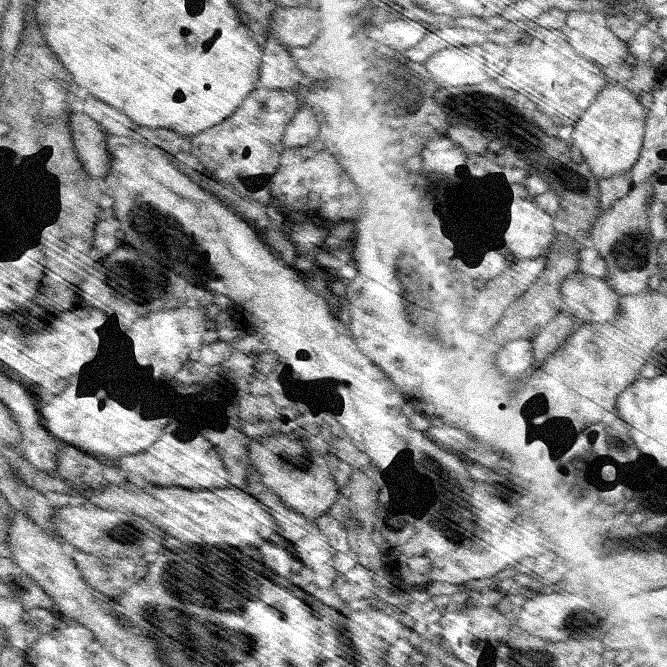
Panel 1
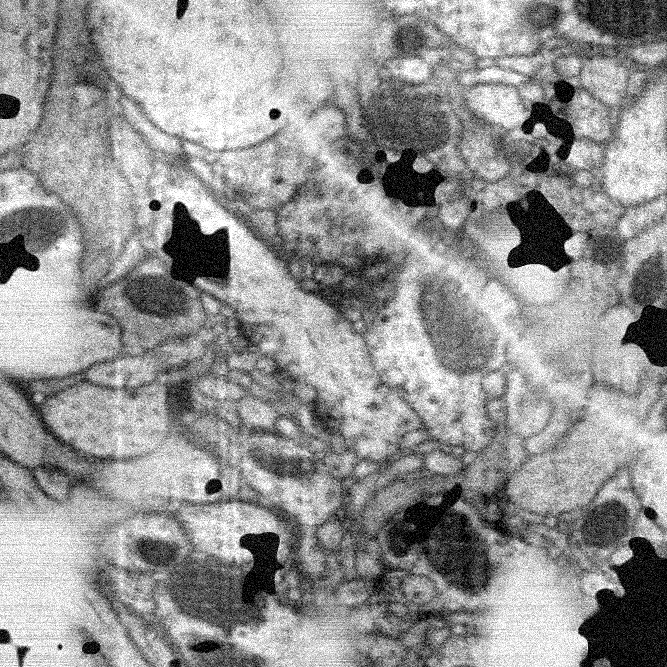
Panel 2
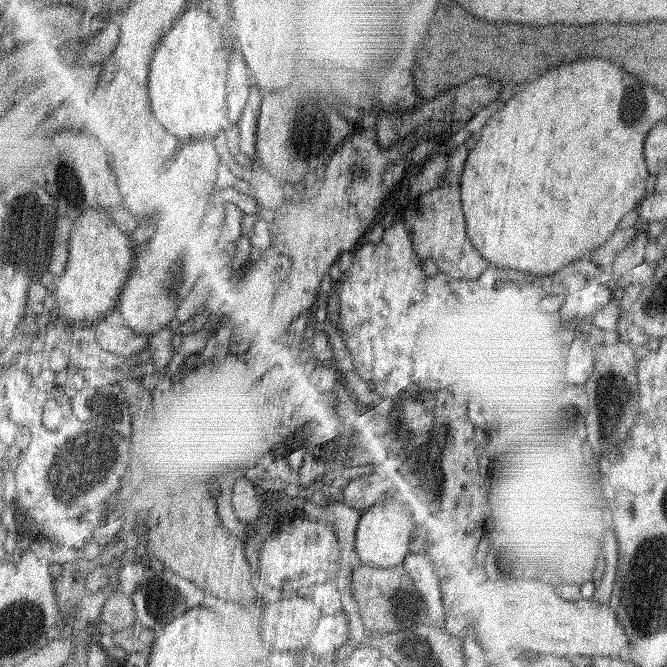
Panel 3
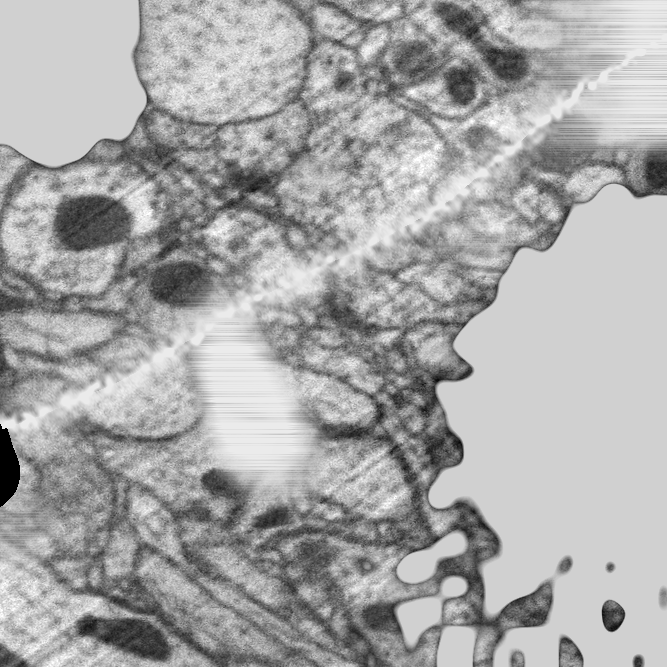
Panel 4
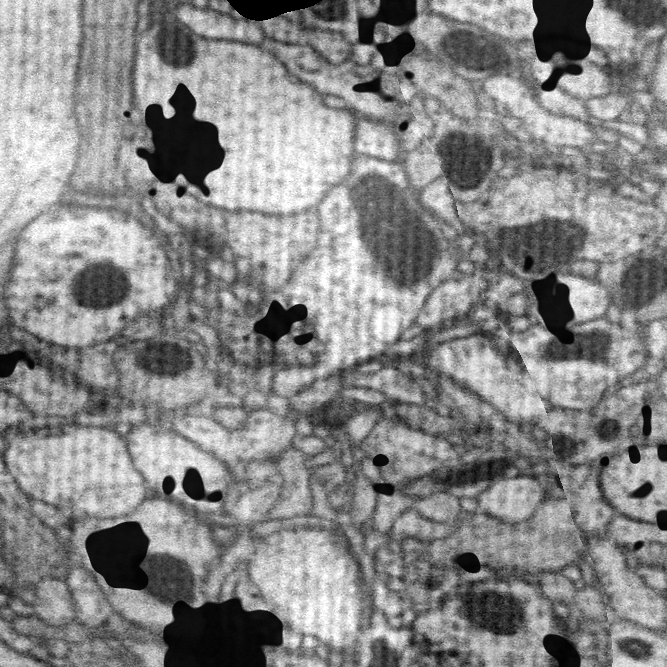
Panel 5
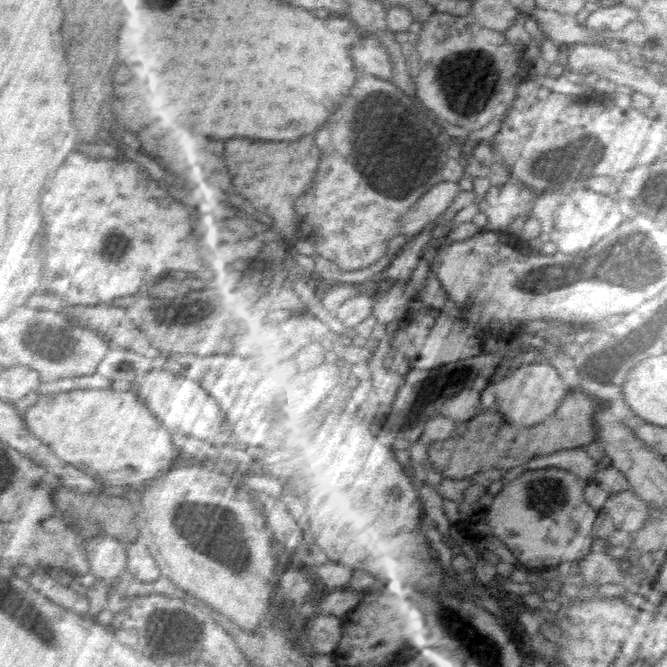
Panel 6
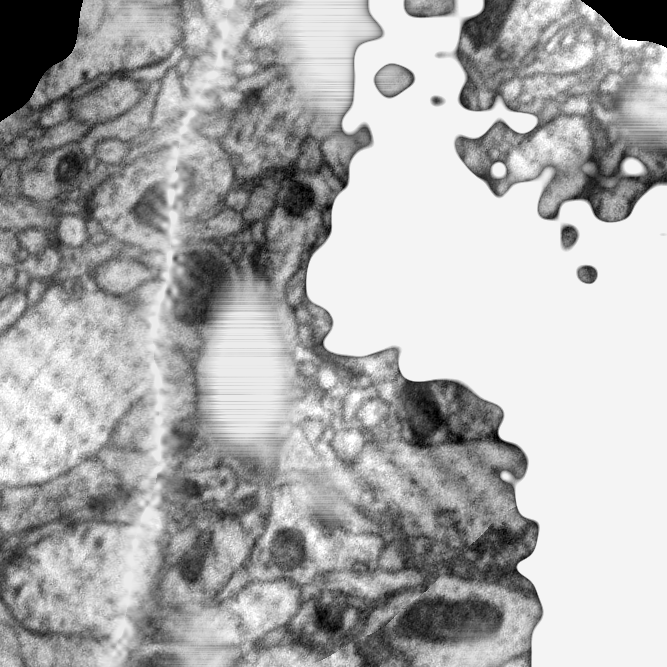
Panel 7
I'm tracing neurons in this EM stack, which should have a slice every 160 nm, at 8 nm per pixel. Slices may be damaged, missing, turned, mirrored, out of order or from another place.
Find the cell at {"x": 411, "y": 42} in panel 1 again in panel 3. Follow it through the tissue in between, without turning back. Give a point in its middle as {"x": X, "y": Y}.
{"x": 577, "y": 366}

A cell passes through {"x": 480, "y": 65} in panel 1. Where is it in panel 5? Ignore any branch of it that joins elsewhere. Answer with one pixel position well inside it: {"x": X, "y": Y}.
{"x": 506, "y": 91}

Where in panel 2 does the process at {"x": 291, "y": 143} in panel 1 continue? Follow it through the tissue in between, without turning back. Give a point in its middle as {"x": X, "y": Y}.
{"x": 326, "y": 125}

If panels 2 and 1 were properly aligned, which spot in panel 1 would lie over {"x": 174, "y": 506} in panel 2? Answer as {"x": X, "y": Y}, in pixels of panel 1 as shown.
{"x": 169, "y": 496}

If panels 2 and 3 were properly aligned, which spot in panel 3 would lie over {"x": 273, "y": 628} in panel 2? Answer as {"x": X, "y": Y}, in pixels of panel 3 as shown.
{"x": 0, "y": 282}

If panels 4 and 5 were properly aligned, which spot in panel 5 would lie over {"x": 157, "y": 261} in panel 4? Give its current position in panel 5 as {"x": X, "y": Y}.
{"x": 147, "y": 330}

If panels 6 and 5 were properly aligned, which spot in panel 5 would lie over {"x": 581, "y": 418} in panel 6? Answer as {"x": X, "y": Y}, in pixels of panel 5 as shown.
{"x": 554, "y": 535}

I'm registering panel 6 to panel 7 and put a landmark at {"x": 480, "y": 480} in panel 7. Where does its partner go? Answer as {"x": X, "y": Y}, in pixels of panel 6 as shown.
{"x": 373, "y": 494}

